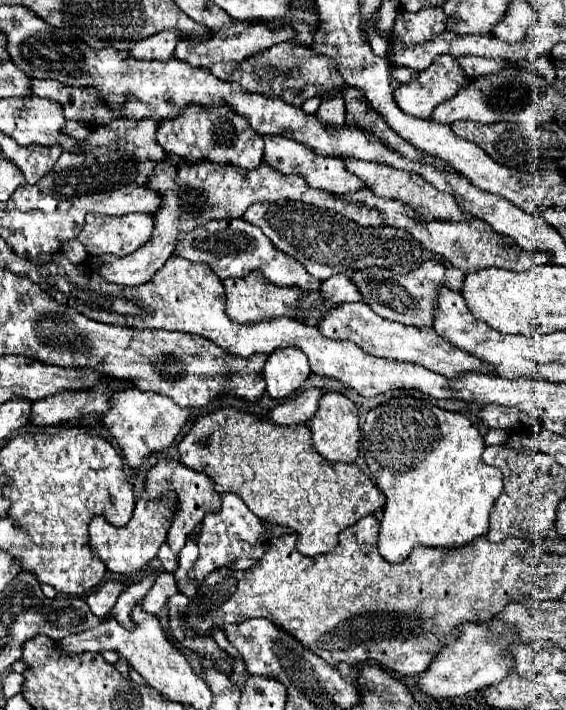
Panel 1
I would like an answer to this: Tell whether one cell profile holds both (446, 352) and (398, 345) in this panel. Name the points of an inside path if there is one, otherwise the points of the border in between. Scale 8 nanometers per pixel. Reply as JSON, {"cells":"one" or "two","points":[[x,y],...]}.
{"cells":"one","points":[[422,345]]}

